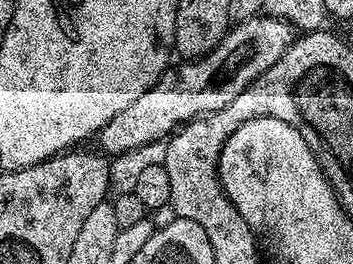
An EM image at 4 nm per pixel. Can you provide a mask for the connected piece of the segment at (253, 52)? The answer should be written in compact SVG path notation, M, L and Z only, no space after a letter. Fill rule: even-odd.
M258 16L238 21L217 47L204 58L182 61L178 70L166 69L161 78L139 100L134 100L119 116L111 120L96 135L100 153L106 156L126 154L143 144L165 142L178 128L187 122L194 122L205 114L214 114L239 92L243 92L256 78L263 76L287 52L295 40L295 28L282 18Z

